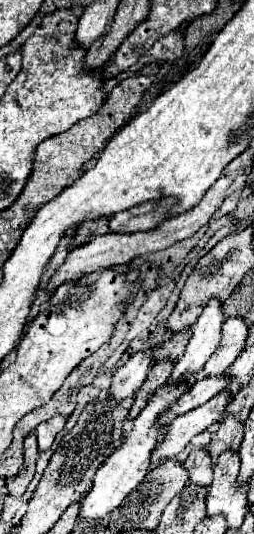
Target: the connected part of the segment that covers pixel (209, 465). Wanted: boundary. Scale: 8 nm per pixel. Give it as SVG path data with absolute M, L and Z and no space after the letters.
M195 447L187 461L185 461L185 469L189 471L189 481L197 483L201 487L209 487L211 479L213 479L213 459L211 455L205 451L205 447Z

